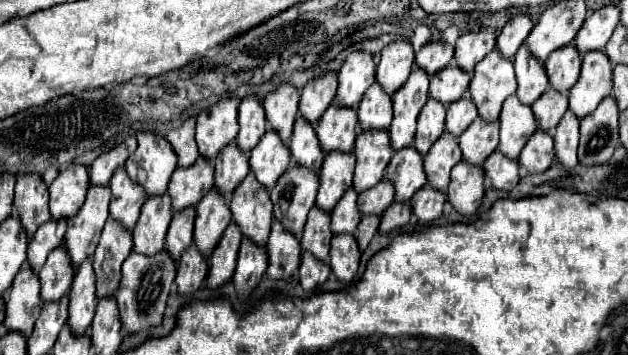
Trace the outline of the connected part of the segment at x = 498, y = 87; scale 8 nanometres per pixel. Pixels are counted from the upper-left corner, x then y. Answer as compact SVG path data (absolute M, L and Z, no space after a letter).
M494 49L474 69L468 93L478 109L478 117L486 123L494 123L500 115L506 97L514 95L516 77L510 59L500 59Z

